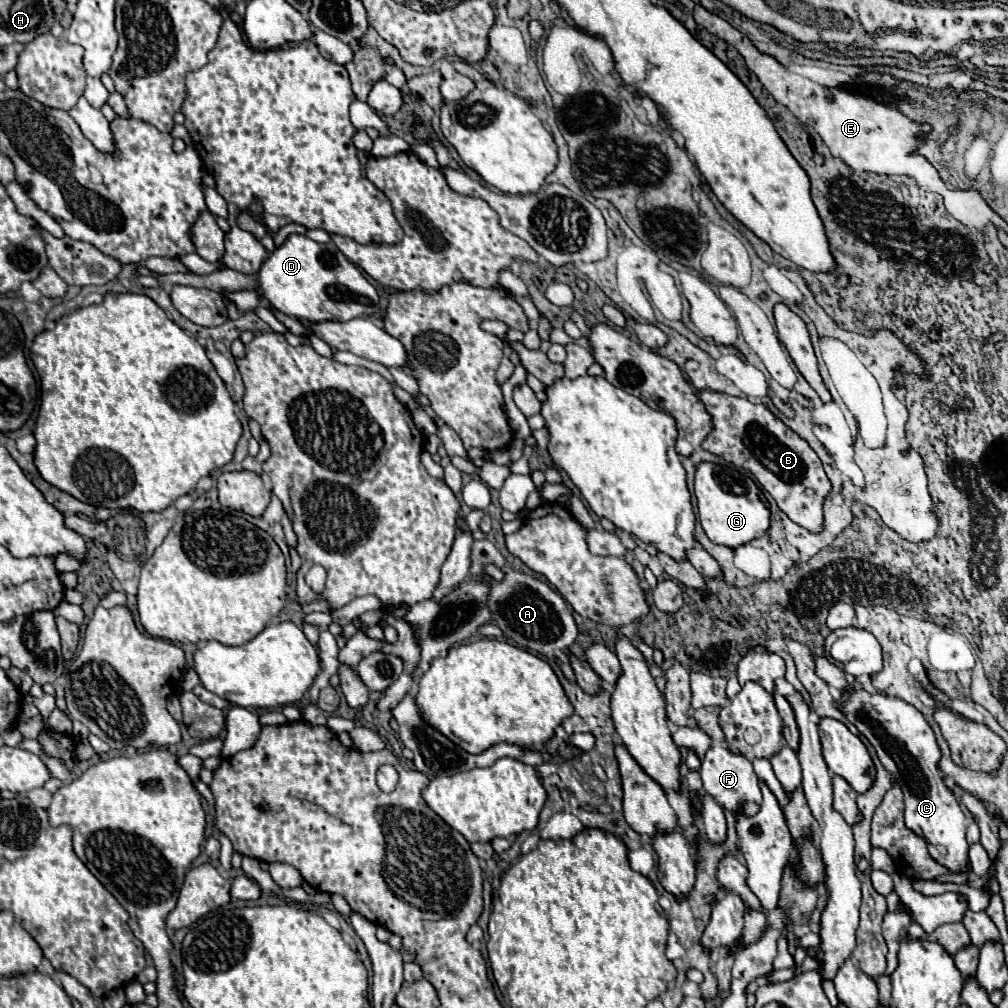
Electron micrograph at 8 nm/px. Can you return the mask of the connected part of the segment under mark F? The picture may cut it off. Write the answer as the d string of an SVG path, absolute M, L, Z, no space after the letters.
M710 746L706 756L702 758L702 766L700 766L700 776L704 782L704 790L724 808L736 812L738 804L744 800L744 814L756 814L758 804L762 800L760 794L760 786L758 786L758 776L752 770L752 762L744 756L738 756L738 752L728 750L726 746Z

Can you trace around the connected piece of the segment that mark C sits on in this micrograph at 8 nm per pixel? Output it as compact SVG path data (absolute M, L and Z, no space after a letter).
M852 684L852 694L842 694L838 700L840 710L846 718L860 730L862 736L874 746L882 766L894 776L904 792L904 822L906 826L922 836L928 842L930 856L948 868L954 874L962 874L968 870L968 842L966 842L966 816L962 812L960 802L946 788L942 776L938 774L940 748L930 724L924 716L910 704L900 698L890 696L872 696L860 686Z

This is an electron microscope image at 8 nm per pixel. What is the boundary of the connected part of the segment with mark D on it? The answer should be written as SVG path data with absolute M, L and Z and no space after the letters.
M290 234L260 266L258 284L264 298L282 314L300 320L352 320L380 312L376 288L332 244L316 244L308 236Z

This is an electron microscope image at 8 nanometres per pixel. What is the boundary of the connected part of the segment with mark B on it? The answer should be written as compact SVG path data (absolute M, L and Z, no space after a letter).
M708 390L700 392L700 400L706 404L714 422L702 448L722 456L734 466L750 470L792 522L810 532L822 532L824 502L832 490L832 482L810 444L776 418L766 404L754 404L746 398Z

